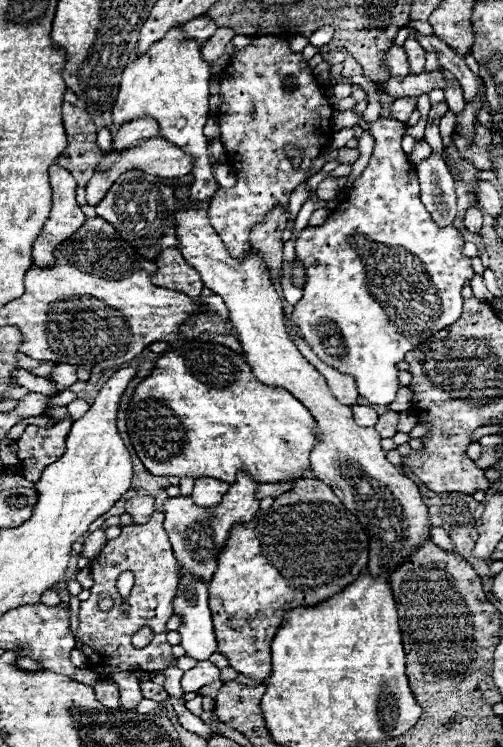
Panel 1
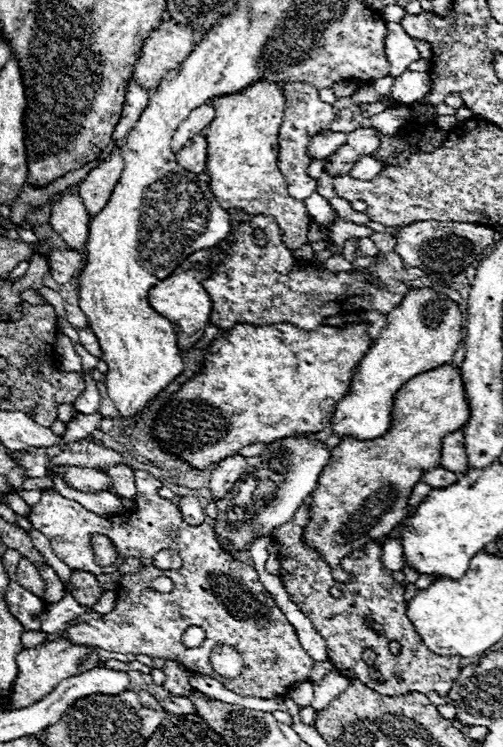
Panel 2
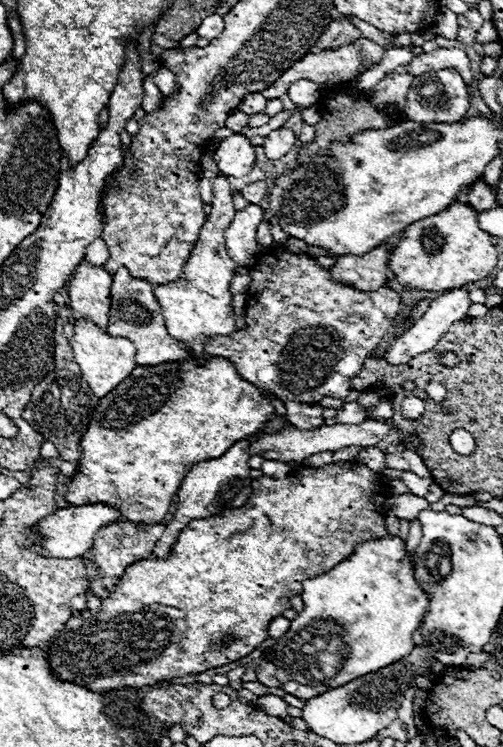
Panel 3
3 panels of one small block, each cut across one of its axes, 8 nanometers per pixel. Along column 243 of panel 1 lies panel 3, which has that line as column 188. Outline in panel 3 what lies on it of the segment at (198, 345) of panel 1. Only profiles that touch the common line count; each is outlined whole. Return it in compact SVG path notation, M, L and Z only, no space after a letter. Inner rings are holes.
M186 358L186 360L178 360L178 362L164 362L164 364L156 364L152 368L142 368L142 366L136 366L134 372L122 380L122 384L118 384L118 388L114 388L114 392L110 392L110 396L102 398L98 402L98 408L96 408L96 416L90 424L90 432L86 432L86 436L82 436L82 460L78 462L80 464L80 470L78 474L74 476L74 480L70 484L66 484L66 500L74 506L84 506L84 504L94 504L94 502L102 502L102 504L112 504L112 506L118 506L120 510L120 520L132 520L132 522L144 522L144 524L158 524L168 508L170 508L170 500L172 496L180 490L180 484L182 484L182 478L186 476L186 472L202 462L202 460L212 460L212 458L218 458L222 456L232 444L236 444L238 440L250 436L250 434L256 434L256 430L260 428L260 422L266 422L274 412L276 408L272 406L272 402L266 398L266 390L262 390L258 396L256 396L256 386L242 380L240 374L236 372L236 368L226 362L224 358L208 358L204 364L198 364L196 360L192 358Z

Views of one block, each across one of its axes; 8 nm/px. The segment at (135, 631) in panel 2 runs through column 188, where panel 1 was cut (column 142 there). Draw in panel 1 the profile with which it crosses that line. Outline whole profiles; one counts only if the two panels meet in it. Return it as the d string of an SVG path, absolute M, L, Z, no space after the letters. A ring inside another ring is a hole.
M154 512L148 524L122 526L120 536L108 540L100 554L92 560L90 570L94 576L94 586L90 588L90 598L80 604L78 610L80 626L74 638L76 650L88 656L88 668L94 670L100 678L108 678L112 674L106 668L120 668L130 672L160 672L170 666L176 666L178 658L172 654L172 646L166 640L168 634L166 622L174 614L172 598L176 596L178 588L178 562L172 554L168 534L162 528L162 520L164 514ZM122 572L134 574L134 588L128 598L122 598L116 588L116 580ZM102 592L114 598L114 608L110 612L100 612L98 608L98 594ZM124 602L128 602L126 612L122 612ZM142 626L150 626L154 630L154 640L144 648L134 648L130 638Z

